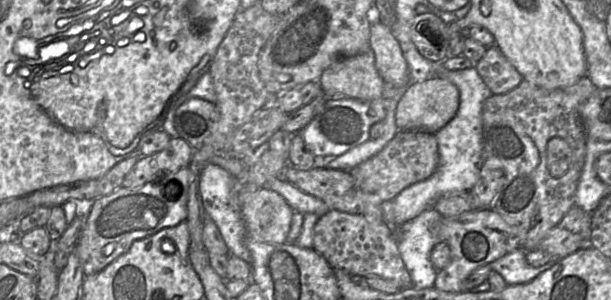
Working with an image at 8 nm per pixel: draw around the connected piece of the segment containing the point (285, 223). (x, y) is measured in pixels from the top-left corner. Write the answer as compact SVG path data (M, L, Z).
M258 189L245 199L240 211L252 239L271 244L287 242L295 211L277 192Z

